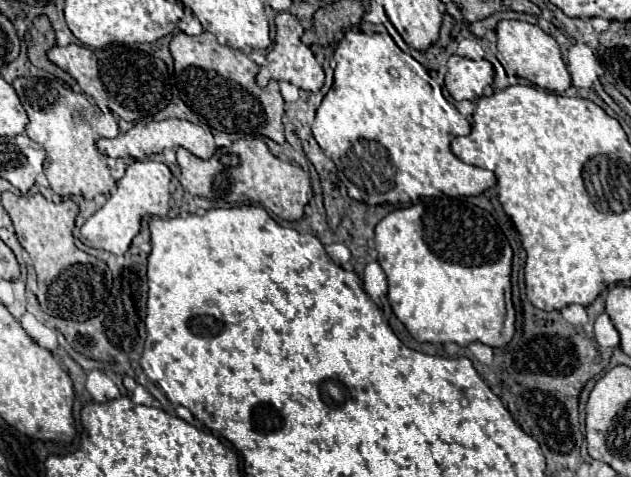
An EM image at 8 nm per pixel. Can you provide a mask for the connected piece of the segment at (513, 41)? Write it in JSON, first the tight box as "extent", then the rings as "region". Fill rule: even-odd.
{"extent":[495,20,571,94],"region":[[[501,20],[495,28],[497,35],[496,57],[504,67],[510,85],[529,84],[565,94],[571,86],[571,76],[561,58],[557,42],[539,26],[521,20]]]}

